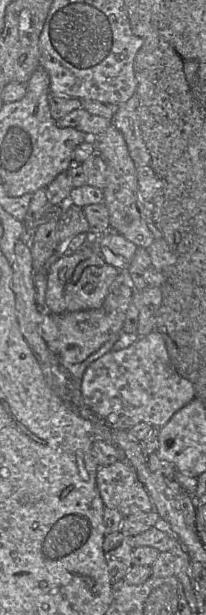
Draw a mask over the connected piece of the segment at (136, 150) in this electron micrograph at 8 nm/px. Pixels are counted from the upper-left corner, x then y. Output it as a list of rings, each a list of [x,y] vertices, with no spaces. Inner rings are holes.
[[[135,94],[126,103],[119,105],[112,119],[113,125],[122,133],[129,154],[137,168],[151,164],[151,155],[142,136],[138,106],[139,99]]]

